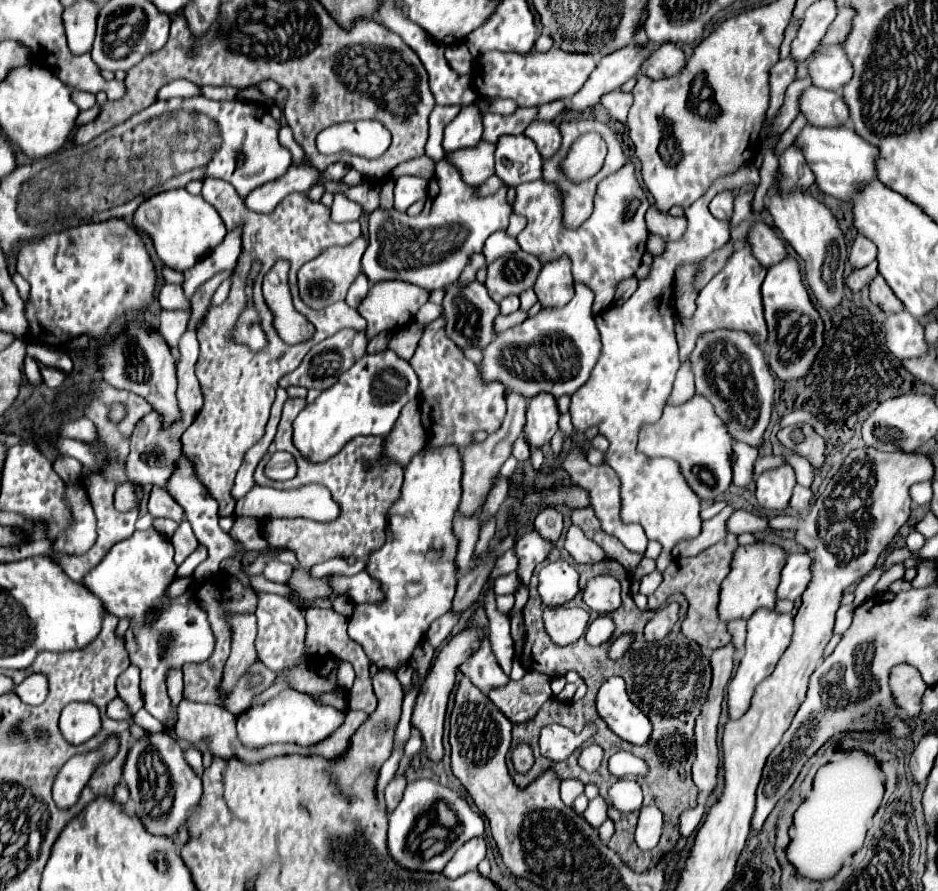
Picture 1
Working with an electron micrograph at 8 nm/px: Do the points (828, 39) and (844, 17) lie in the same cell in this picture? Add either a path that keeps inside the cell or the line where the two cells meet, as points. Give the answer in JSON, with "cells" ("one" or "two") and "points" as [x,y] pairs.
{"cells":"one","points":[[839,29]]}

